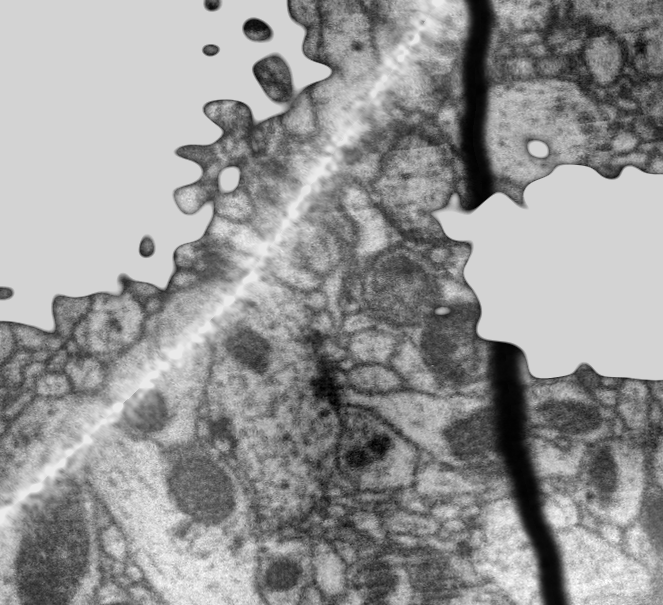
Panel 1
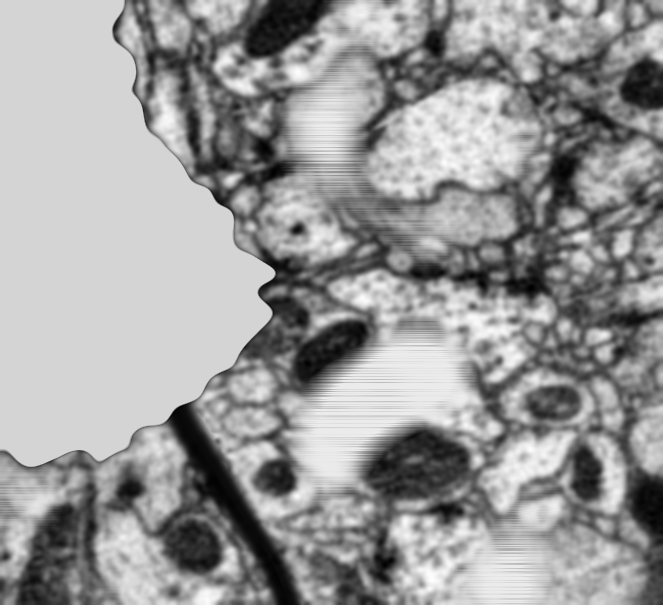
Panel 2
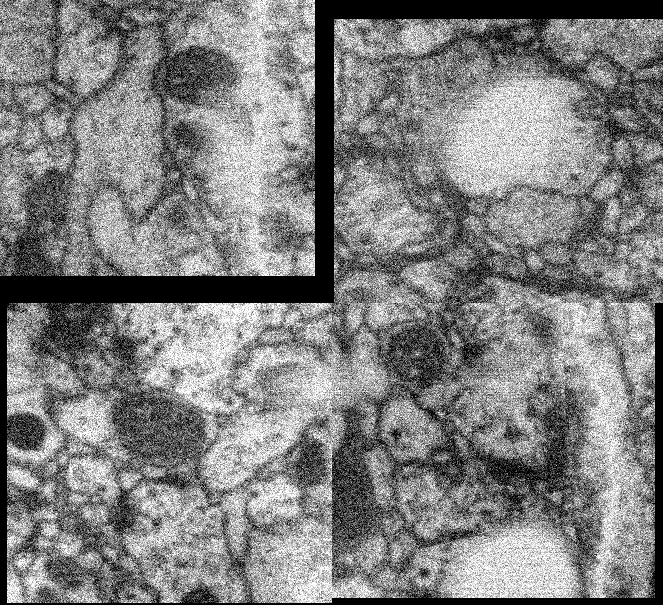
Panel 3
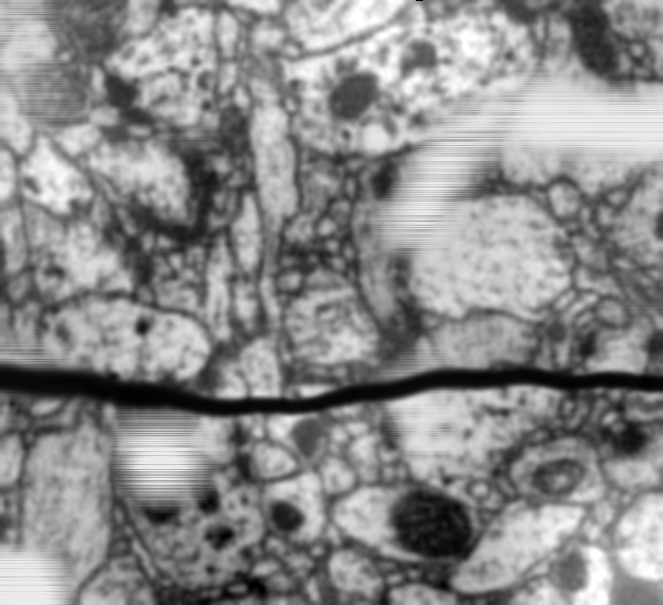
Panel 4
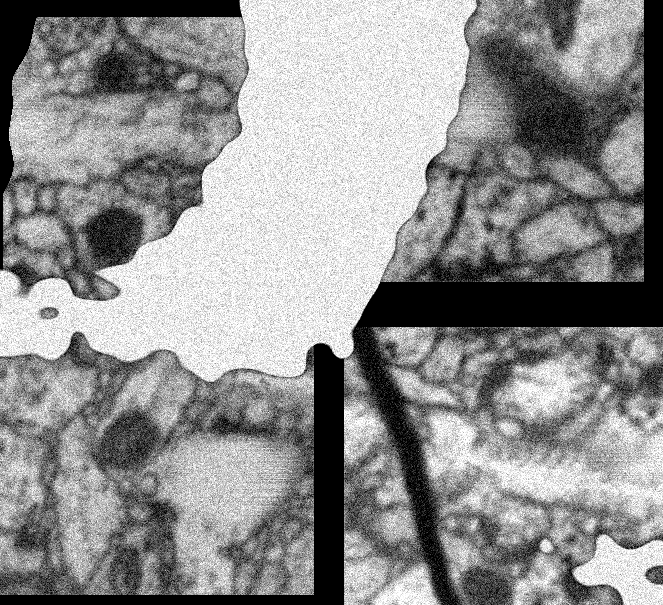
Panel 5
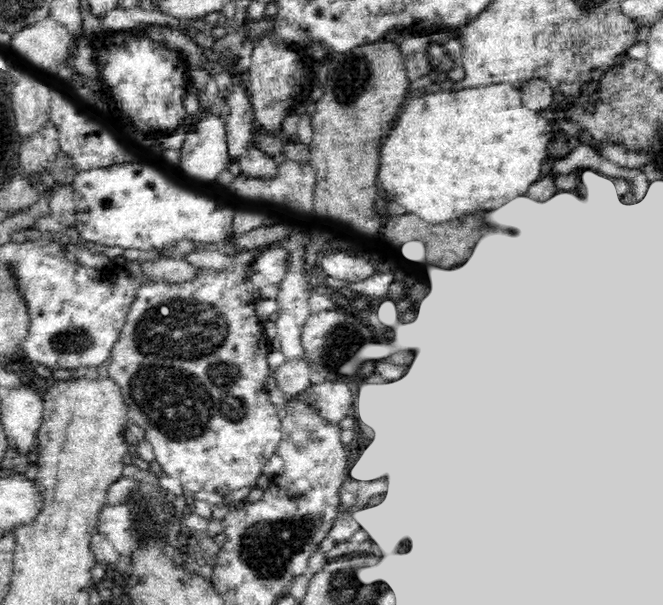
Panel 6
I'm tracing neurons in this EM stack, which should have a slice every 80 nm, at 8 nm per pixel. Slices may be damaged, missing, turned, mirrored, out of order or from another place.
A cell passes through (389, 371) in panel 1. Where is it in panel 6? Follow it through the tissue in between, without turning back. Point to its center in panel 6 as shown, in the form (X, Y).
(292, 377)

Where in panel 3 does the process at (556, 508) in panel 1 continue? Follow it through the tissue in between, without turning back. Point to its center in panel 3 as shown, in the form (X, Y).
(280, 498)

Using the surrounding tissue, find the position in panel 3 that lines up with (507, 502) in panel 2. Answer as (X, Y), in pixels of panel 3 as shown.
(233, 476)

